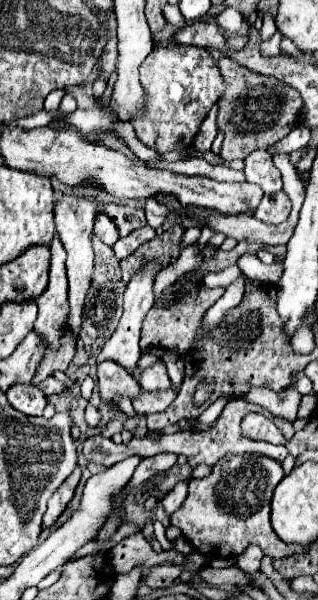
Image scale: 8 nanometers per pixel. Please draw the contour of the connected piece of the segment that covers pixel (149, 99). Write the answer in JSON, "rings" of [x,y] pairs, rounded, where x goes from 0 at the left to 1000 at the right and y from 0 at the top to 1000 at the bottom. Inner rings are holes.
{"rings":[[[491,77],[440,110],[440,137],[453,147],[453,187],[409,203],[434,233],[497,253],[591,247],[629,203],[704,150],[667,90],[616,77]]]}

